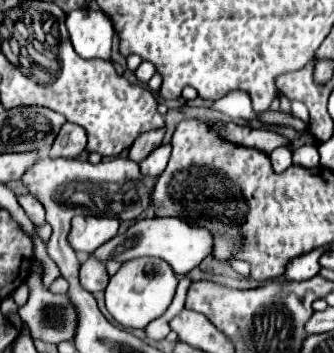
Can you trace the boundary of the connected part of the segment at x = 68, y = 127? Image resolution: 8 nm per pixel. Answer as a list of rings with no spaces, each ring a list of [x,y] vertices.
[[[65,123],[49,151],[49,157],[77,157],[87,145],[87,133],[75,123]]]

